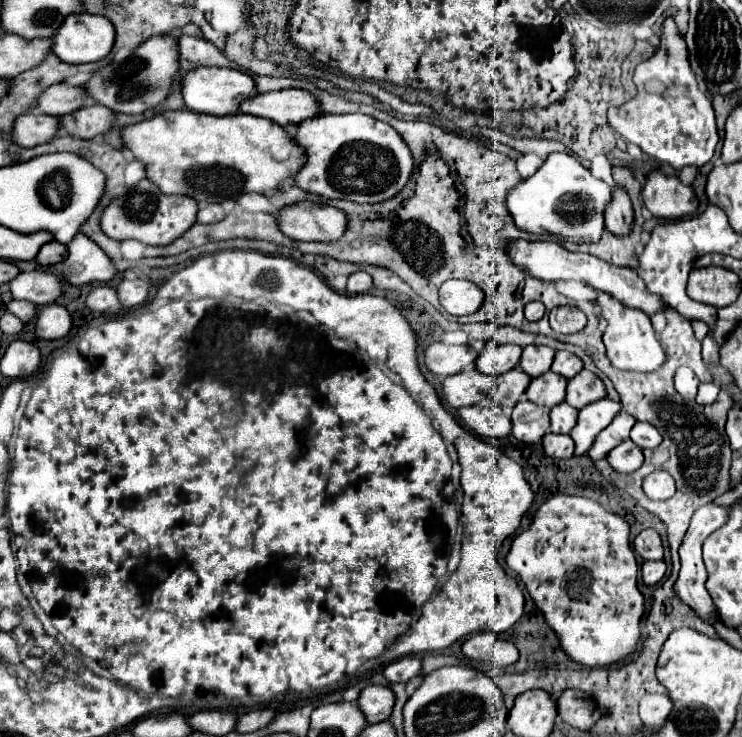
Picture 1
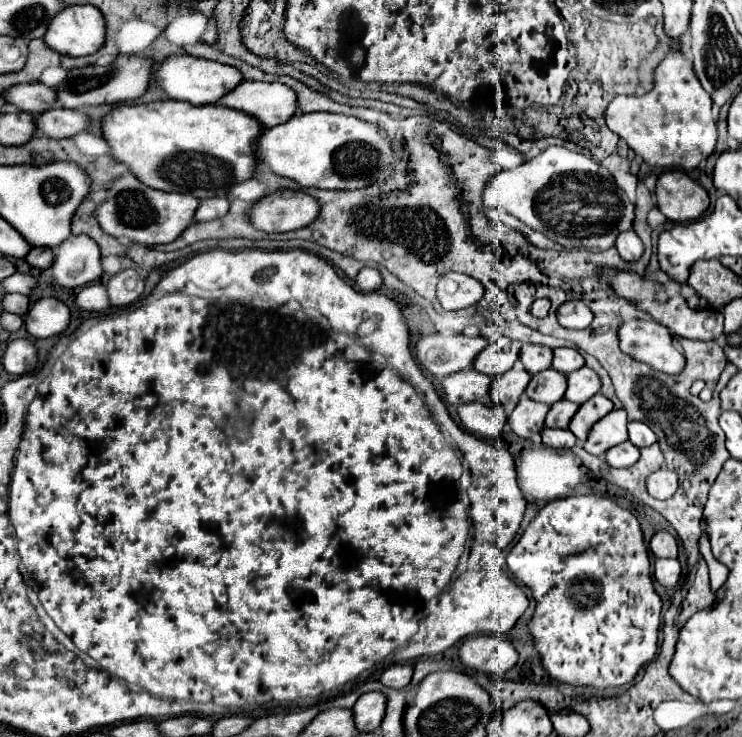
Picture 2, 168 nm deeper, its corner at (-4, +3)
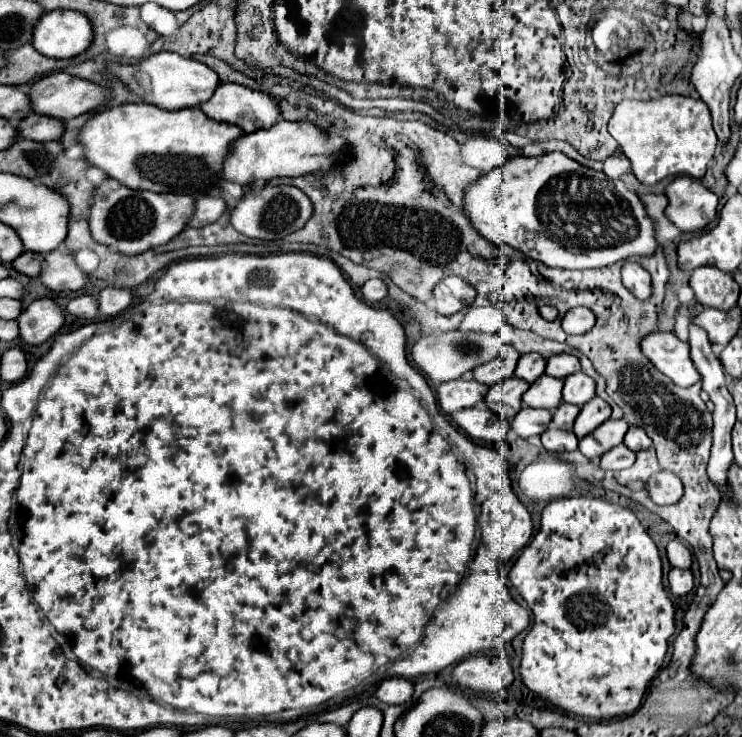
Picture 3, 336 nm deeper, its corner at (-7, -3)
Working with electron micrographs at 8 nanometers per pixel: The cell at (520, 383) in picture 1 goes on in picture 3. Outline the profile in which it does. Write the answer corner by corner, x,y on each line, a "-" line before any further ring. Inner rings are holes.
507,377
501,383
493,385
485,397
485,403
489,409
493,409
497,415
511,419
521,409
521,395
529,389
529,383
519,377

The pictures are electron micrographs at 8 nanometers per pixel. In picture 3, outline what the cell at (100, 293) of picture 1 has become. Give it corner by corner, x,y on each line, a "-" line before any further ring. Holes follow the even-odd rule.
81,295
81,297
75,297
69,301
67,311
81,317
81,319
95,319
97,311
99,311
99,303
91,295

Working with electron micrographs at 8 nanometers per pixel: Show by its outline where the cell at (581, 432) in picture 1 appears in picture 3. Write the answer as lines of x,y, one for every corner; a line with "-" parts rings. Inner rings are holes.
593,397
587,405
581,407
581,413
577,417
573,433
577,435
577,439
583,439
591,431
595,431
603,421
607,421
609,417
611,417
611,407
601,397

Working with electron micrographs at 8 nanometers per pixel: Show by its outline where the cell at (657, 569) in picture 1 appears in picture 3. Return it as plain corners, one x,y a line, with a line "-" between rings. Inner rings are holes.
671,569
669,575
669,589
673,595
685,595
693,589
693,573
687,569

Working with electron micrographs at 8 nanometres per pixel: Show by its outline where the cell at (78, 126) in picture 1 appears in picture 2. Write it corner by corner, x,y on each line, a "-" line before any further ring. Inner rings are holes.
54,107
34,115
34,123
40,135
52,139
64,139
64,137
74,137
76,133
88,129
88,115
84,111

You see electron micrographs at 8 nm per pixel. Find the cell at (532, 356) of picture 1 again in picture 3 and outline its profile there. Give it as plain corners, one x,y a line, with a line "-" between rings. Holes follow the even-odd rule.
539,353
521,355
519,357
519,363
517,363
517,369
515,369
515,375
519,379
525,379
525,381
533,383
535,379
539,379
545,373
545,363
547,361

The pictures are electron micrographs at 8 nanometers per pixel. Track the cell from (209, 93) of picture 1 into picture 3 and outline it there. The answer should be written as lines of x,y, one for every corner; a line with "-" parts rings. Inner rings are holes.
155,53
137,65
109,65
109,73
117,75
141,101
163,109
199,107
219,87
219,77
211,67
177,53

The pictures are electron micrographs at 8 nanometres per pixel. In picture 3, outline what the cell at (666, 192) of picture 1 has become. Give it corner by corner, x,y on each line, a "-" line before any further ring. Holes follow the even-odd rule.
679,175
667,185
665,195
669,199
665,215
681,231
701,231
717,215
719,199
699,179

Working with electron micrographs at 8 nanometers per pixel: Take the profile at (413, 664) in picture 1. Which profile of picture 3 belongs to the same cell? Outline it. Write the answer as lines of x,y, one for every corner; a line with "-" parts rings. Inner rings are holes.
389,677
379,685
377,697
383,703
391,703
391,705
407,703
413,697
413,683
403,677

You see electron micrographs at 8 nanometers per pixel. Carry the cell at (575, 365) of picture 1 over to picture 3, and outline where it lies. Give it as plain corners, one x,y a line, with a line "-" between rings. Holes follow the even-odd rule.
553,355
547,359
547,369
545,373
557,379
565,379
567,375
573,375
581,371
581,363
575,355

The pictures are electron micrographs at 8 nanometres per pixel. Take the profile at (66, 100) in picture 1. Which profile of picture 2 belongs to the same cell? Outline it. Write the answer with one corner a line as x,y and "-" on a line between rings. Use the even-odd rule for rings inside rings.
42,83
12,85
12,89
6,89
2,97
6,103
14,105
18,111
26,111
32,115
44,113
44,109
50,109
56,105
56,91

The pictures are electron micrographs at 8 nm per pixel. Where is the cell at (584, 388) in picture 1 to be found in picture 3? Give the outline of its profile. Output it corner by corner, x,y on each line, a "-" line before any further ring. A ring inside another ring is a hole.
575,373
565,379
565,387
563,387
563,401
565,403
583,407
593,397
595,397
595,381
591,377
587,377
585,373

